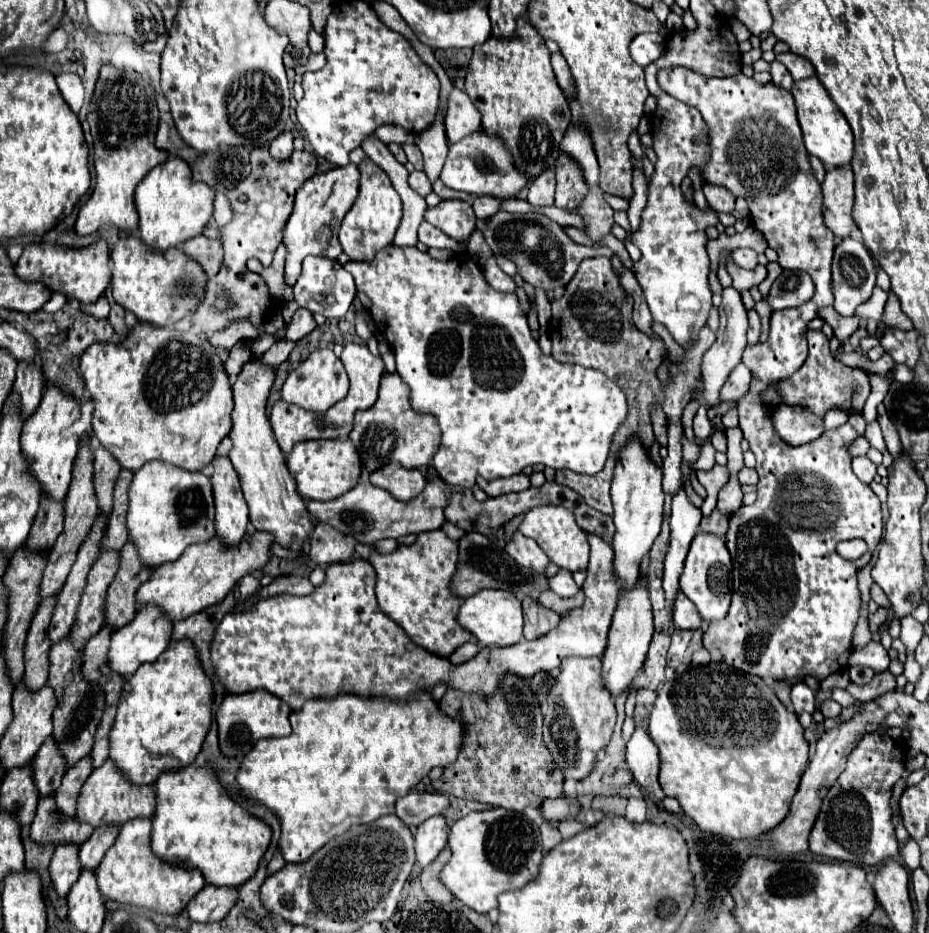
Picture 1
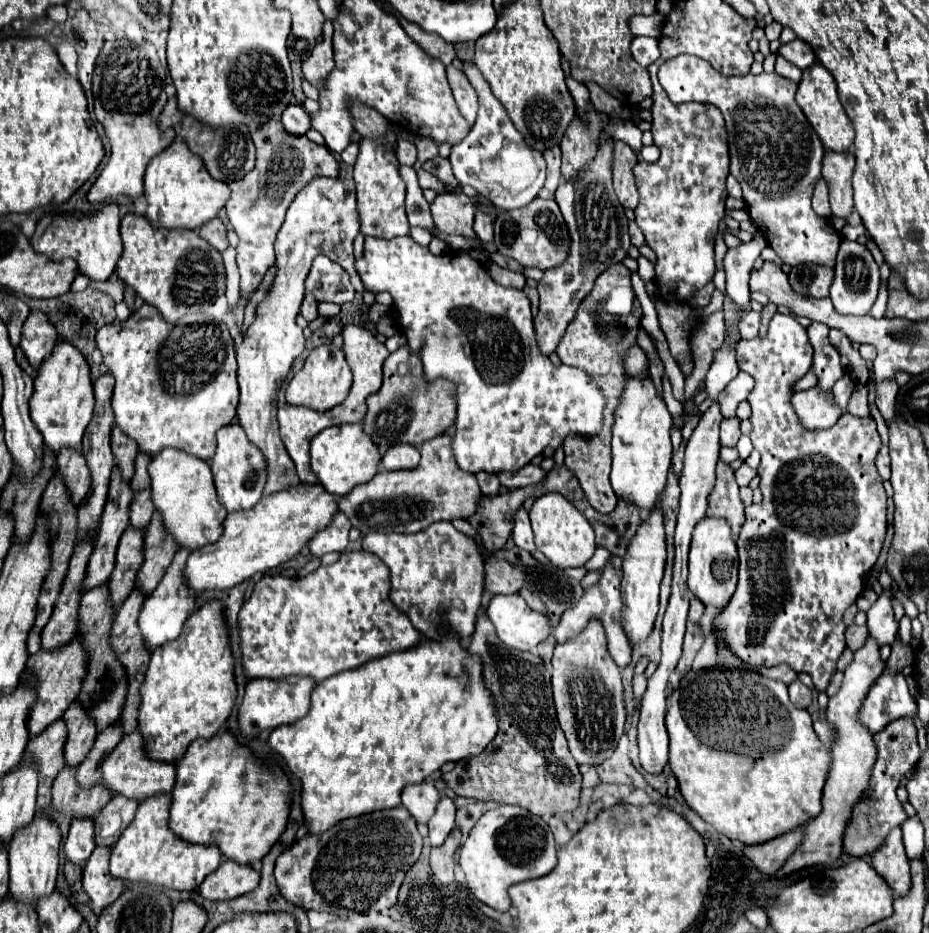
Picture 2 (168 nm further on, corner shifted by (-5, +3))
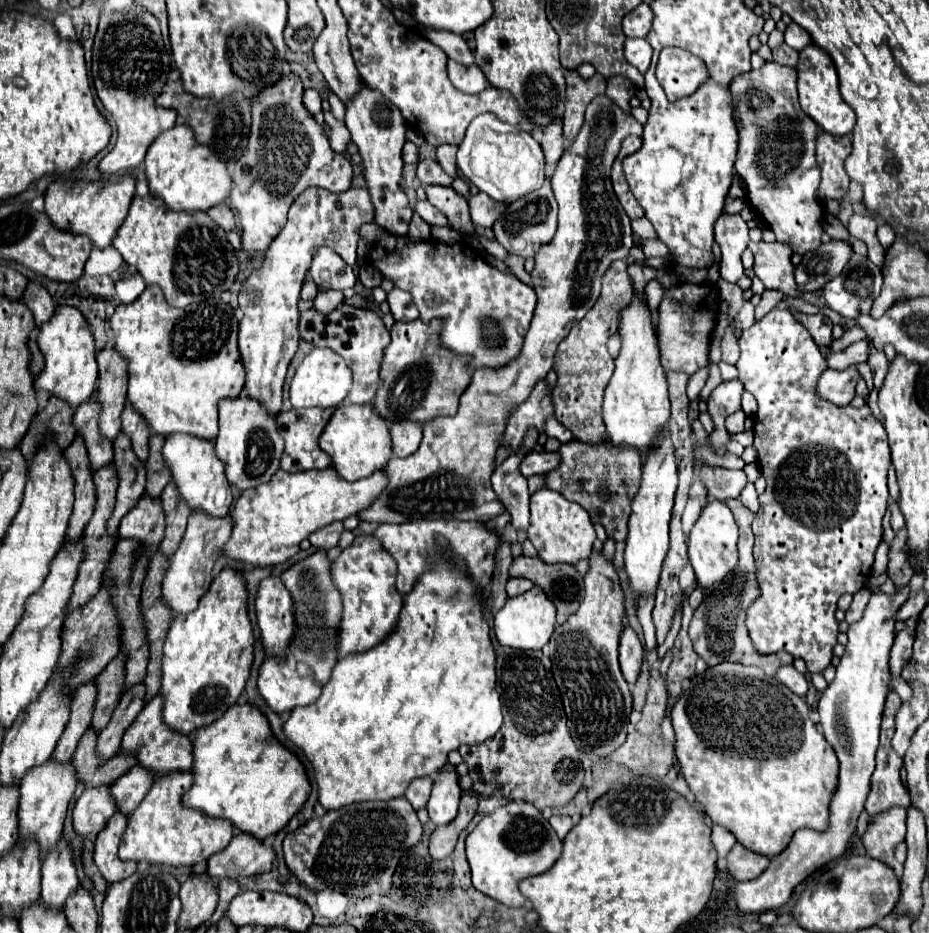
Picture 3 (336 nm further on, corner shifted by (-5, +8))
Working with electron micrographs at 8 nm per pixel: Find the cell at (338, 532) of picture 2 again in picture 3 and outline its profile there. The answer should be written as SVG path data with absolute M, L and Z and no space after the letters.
M332 522L320 530L316 530L308 540L314 548L334 548L340 540L344 532L344 524L342 522Z

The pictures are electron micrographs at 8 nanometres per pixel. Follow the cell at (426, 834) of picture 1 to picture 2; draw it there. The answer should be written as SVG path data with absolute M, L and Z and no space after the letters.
M444 795L440 803L436 805L436 813L428 821L428 827L430 827L428 837L430 837L432 847L440 847L446 841L446 837L454 829L454 815L456 815L456 805L450 797Z

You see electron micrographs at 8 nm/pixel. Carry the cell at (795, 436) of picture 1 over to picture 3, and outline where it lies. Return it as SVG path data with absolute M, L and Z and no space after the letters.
M850 366L846 372L836 372L828 368L822 372L816 384L816 396L836 406L848 406L848 402L854 398L854 386L858 376L860 374L854 366Z

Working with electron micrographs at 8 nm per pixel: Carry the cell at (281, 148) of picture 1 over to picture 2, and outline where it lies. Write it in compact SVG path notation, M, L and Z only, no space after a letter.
M290 103L282 113L282 123L288 133L304 135L310 129L310 113L302 105Z

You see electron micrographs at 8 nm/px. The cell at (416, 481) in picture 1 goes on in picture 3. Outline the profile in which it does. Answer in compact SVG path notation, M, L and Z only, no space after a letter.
M398 422L390 426L392 452L400 458L414 454L422 440L422 426L418 422Z

